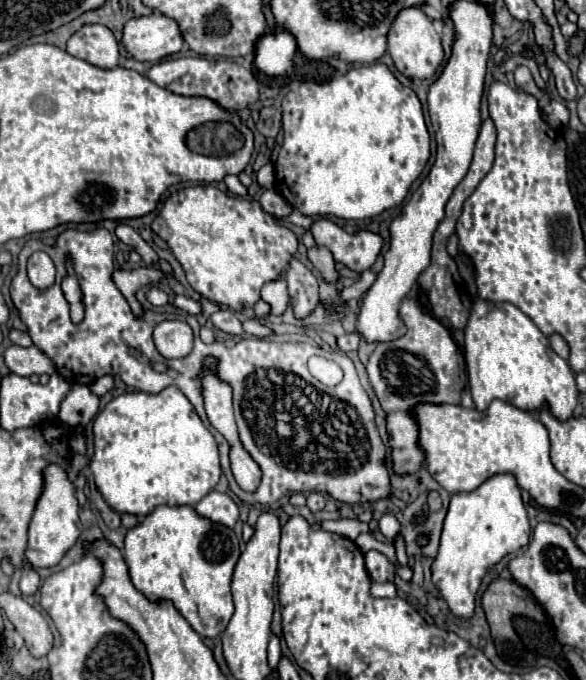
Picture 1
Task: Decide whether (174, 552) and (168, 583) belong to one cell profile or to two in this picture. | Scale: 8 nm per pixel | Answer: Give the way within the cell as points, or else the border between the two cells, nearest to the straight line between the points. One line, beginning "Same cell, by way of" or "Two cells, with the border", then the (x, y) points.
Same cell, by way of (173, 567)

